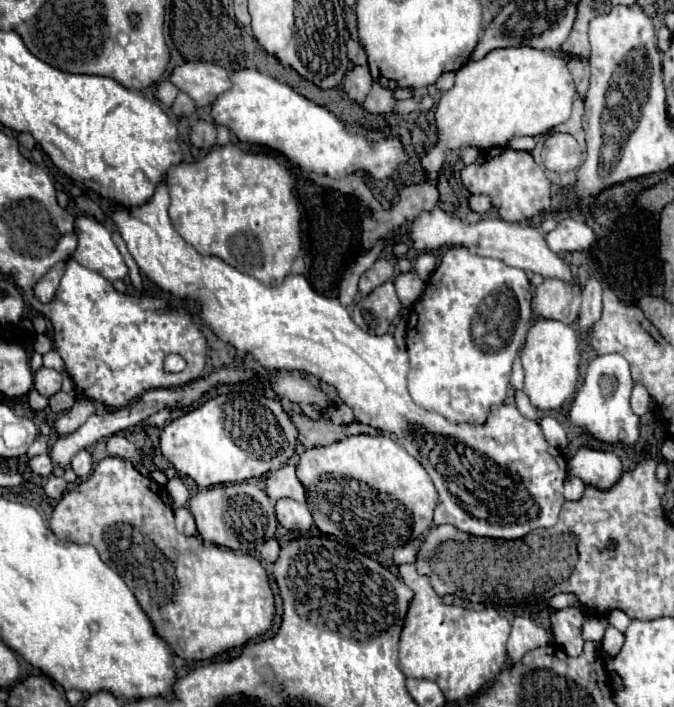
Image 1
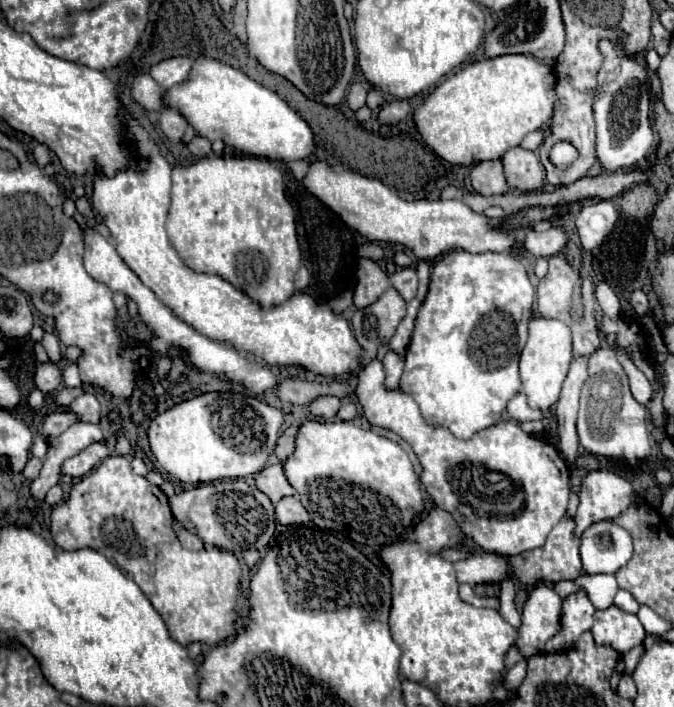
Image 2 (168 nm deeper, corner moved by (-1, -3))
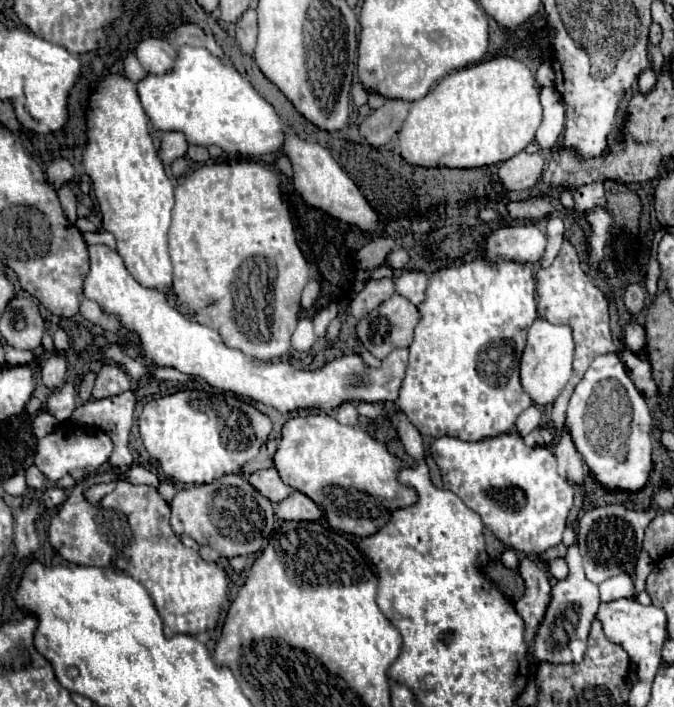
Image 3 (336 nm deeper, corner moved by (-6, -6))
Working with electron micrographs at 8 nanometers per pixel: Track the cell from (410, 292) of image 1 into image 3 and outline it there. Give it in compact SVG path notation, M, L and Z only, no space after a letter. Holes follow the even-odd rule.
M402 271L396 279L396 293L408 299L410 303L418 305L424 301L424 291L426 291L426 275L422 271Z

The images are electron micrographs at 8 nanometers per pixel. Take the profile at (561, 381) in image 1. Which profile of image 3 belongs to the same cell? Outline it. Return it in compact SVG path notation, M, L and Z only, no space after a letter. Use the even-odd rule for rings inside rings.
M536 319L528 329L526 349L520 359L520 381L524 391L536 405L550 405L556 401L564 385L572 375L572 357L574 357L574 341L568 325L552 325L546 319Z

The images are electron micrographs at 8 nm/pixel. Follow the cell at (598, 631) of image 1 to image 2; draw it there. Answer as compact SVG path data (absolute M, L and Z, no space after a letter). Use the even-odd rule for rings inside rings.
M615 604L605 610L595 610L595 624L591 632L597 644L611 646L619 654L641 646L645 640L645 628L641 626L637 614L625 612Z

